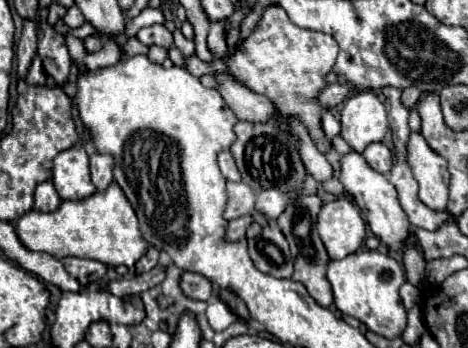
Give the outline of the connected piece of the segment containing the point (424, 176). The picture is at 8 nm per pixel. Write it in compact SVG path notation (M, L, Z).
M411 134L407 144L407 162L419 182L419 200L431 210L445 212L449 200L447 160L435 154L421 134Z

